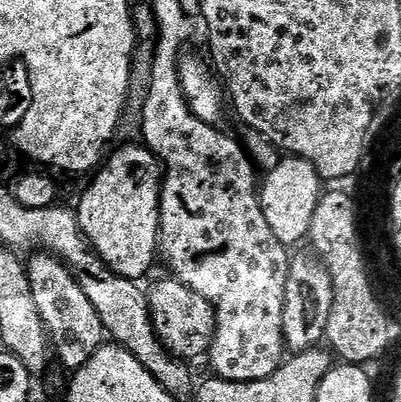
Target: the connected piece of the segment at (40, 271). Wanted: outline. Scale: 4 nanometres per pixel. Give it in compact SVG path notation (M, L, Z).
M47 250L36 253L37 256L32 261L29 259L26 264L30 290L34 294L34 300L38 302L38 310L48 328L55 355L56 352L60 355L61 362L68 370L75 370L90 362L92 355L105 343L102 318L80 285L76 272L60 256Z

